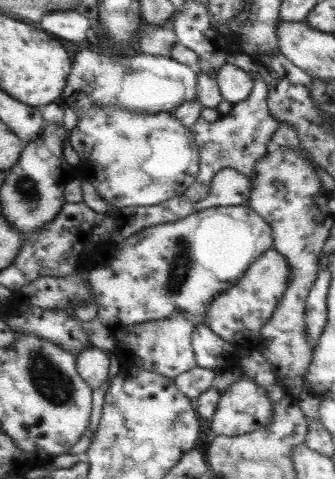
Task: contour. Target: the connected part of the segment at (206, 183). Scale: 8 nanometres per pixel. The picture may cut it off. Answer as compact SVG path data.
M254 76L251 94L247 99L234 103L229 114L222 115L221 119L215 123L199 117L199 120L191 125L189 129L193 135L193 146L198 149L200 169L195 182L182 194L191 203L197 203L209 196L213 177L224 167L236 169L249 180L256 175L256 161L264 157L270 147L271 136L280 125L269 112L268 91L267 84L258 76Z

